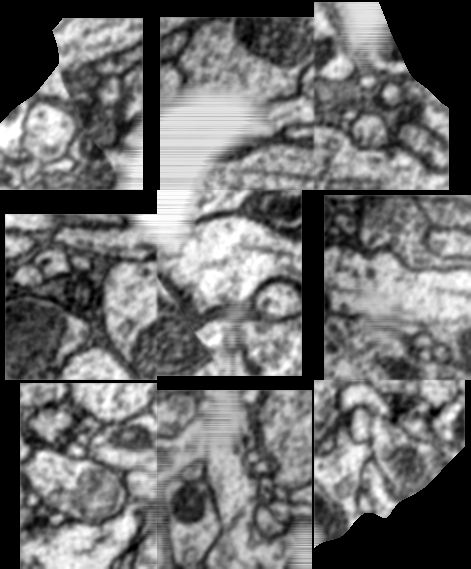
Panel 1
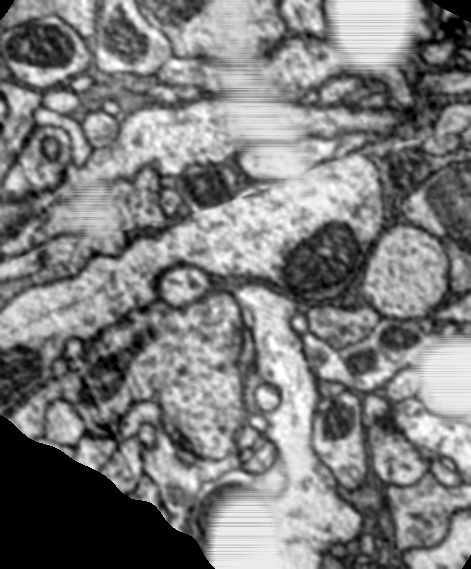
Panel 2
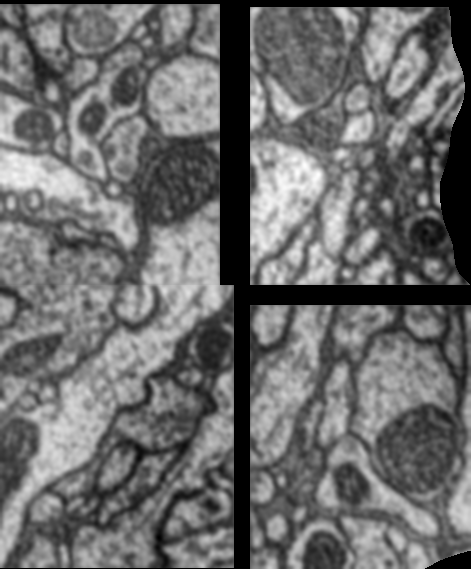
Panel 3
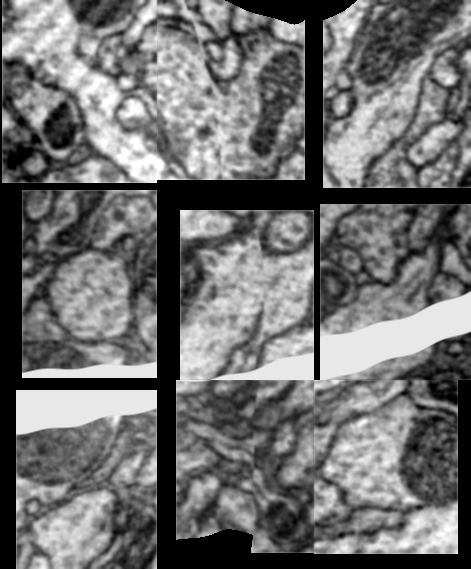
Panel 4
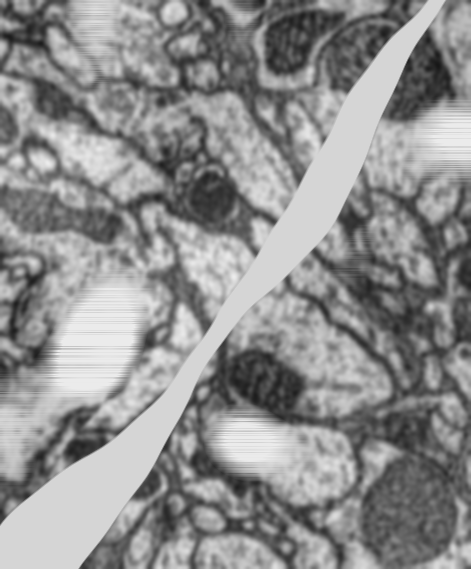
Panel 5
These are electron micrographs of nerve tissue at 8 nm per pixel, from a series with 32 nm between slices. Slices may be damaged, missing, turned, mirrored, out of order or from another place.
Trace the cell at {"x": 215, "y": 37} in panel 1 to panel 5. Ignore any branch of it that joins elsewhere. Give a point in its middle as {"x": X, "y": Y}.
{"x": 401, "y": 115}

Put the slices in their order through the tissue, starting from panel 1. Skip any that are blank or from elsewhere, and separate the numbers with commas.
1, 3, 2, 4, 5

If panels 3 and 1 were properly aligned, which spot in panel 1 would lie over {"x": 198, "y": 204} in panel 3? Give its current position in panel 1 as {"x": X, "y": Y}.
{"x": 169, "y": 311}

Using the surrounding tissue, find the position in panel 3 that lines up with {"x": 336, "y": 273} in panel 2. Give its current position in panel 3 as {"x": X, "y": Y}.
{"x": 171, "y": 165}

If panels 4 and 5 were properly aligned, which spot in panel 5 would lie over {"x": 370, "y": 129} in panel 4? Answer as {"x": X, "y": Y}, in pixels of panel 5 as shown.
{"x": 67, "y": 129}

